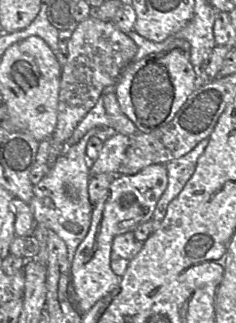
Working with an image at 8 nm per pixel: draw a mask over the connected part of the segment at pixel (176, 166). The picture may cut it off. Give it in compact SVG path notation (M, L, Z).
M208 138L199 142L190 152L165 164L168 185L159 198L152 215L152 232L156 231L165 217L169 203L177 197L193 175L197 161L208 145Z

